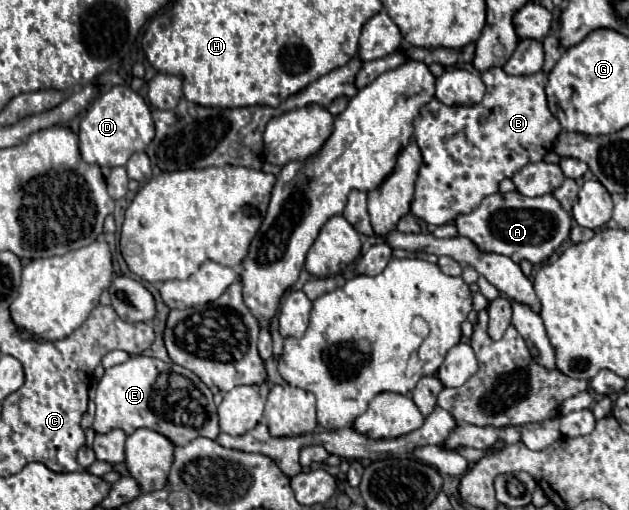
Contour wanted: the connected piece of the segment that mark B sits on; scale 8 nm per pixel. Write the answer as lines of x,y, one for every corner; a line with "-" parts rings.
491,68
481,74
485,80
487,92
479,104
473,106
445,106
439,100
431,100
425,104
413,126
415,126
415,142
423,154
423,164
419,168
419,178
415,184
415,200
411,204
411,212
425,220
427,224
441,226
455,220
457,214
467,214
479,206
479,202
499,192
499,184
505,178
511,178
517,170
521,170
529,162
539,162
553,148
561,126
557,118
549,112
545,100
547,74
537,72
531,76
509,76
503,68

